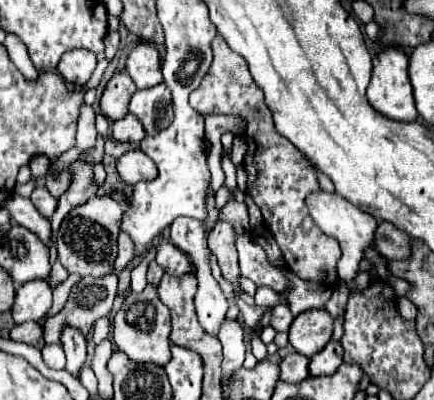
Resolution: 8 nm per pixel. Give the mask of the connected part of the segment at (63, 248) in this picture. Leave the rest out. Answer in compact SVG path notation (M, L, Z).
M94 196L86 204L76 206L76 210L68 212L68 218L64 218L56 234L56 250L58 260L70 274L100 278L112 272L122 212L122 206L110 196Z

